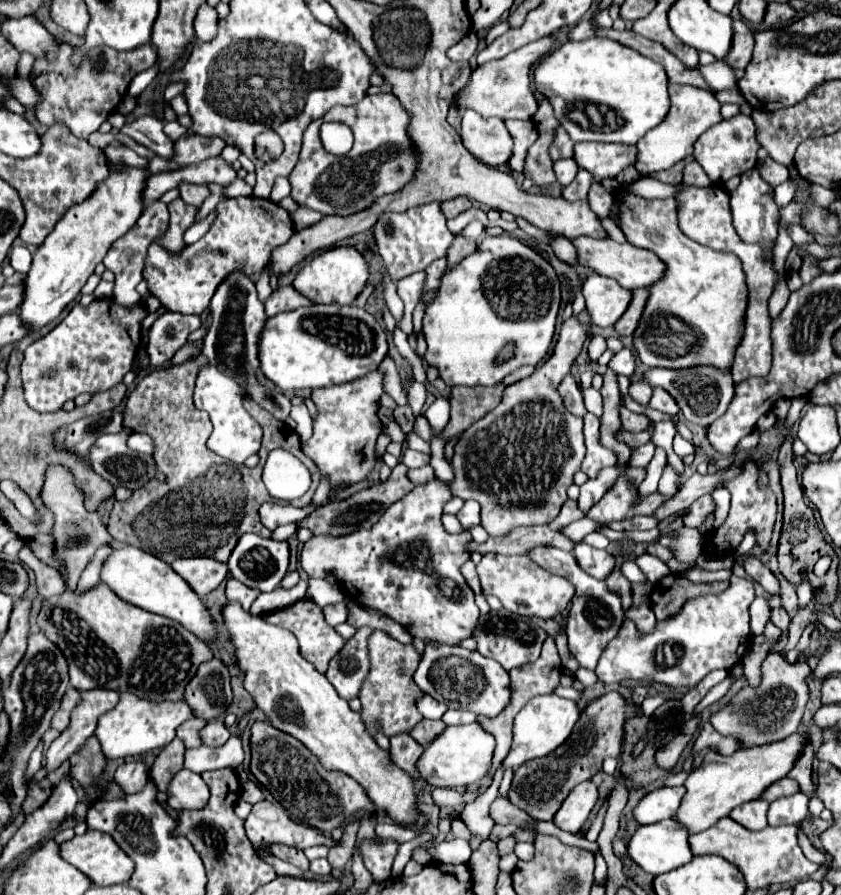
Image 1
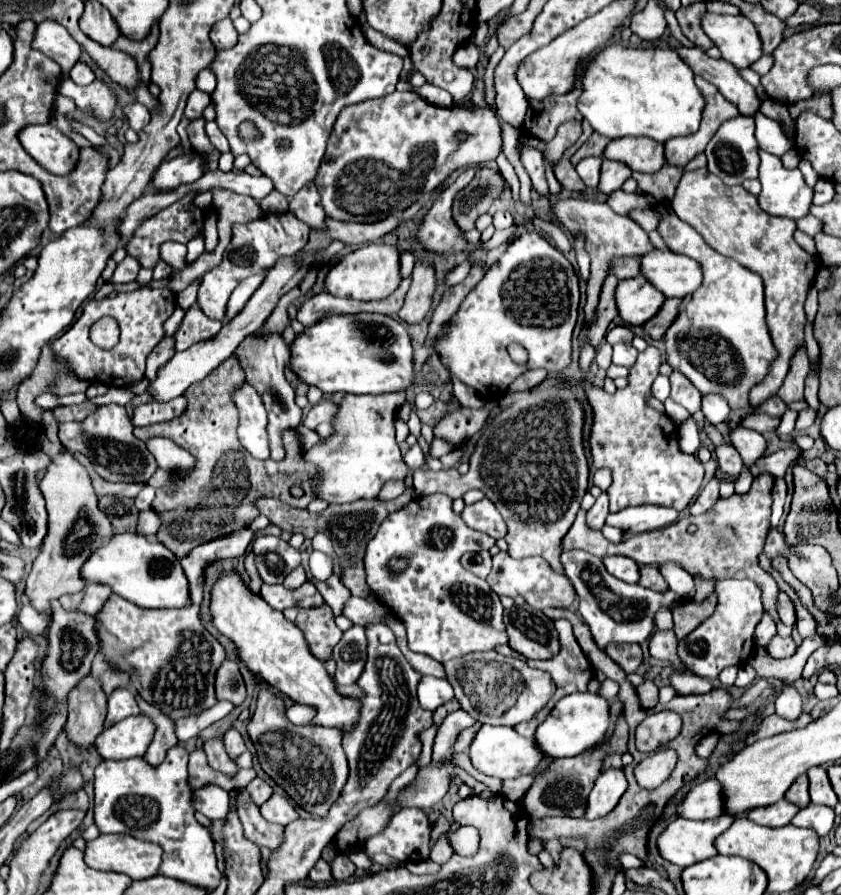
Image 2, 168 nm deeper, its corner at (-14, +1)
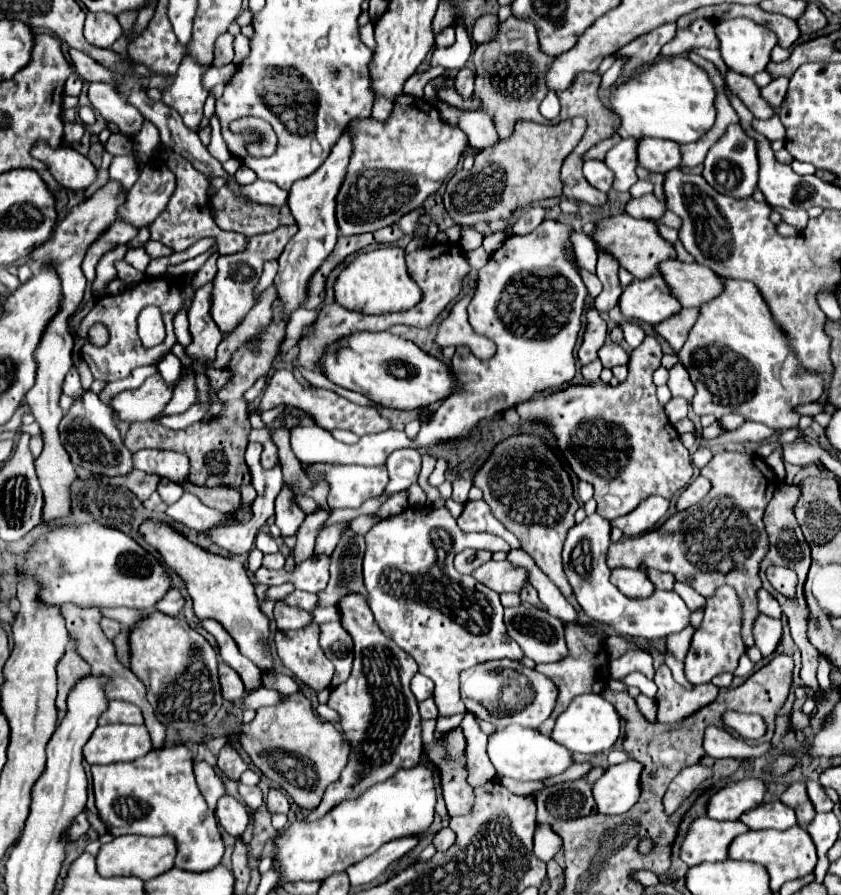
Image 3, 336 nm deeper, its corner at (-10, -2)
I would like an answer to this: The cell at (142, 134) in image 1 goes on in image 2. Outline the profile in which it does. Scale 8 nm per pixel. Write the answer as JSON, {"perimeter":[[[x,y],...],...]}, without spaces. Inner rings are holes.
{"perimeter":[[[134,103],[124,109],[124,117],[128,119],[128,123],[134,131],[142,131],[150,121],[150,111],[142,103]]]}

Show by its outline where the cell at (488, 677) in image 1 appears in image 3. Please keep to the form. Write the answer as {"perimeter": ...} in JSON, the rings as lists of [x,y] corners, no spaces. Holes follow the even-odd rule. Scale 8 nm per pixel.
{"perimeter":[[[492,660],[478,664],[476,668],[468,668],[460,674],[460,694],[472,714],[476,714],[480,720],[492,722],[498,728],[506,728],[510,724],[538,728],[544,720],[550,718],[556,706],[558,688],[544,674],[518,662]]]}

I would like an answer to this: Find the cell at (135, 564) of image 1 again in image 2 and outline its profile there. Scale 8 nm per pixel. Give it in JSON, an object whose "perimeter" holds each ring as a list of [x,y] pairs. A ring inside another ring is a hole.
{"perimeter":[[[116,533],[104,547],[100,547],[82,569],[86,581],[100,581],[112,587],[112,591],[138,607],[164,607],[178,609],[190,605],[188,579],[182,571],[180,559],[160,545],[148,541],[138,533]]]}

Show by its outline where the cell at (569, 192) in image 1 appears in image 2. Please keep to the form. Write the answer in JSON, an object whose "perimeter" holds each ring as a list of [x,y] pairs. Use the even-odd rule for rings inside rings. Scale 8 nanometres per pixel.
{"perimeter":[[[604,159],[602,161],[602,169],[600,169],[600,183],[598,183],[598,191],[600,193],[612,193],[616,189],[622,187],[622,183],[630,177],[630,169],[622,163],[616,163],[616,161],[608,161]]]}

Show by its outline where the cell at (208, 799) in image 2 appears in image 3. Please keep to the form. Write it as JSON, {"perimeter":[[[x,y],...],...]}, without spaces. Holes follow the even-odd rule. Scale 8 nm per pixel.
{"perimeter":[[[232,796],[220,798],[220,804],[216,808],[216,816],[218,816],[220,826],[234,838],[240,838],[250,824],[250,814],[246,814],[244,804]]]}

